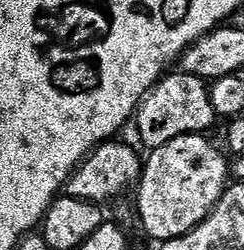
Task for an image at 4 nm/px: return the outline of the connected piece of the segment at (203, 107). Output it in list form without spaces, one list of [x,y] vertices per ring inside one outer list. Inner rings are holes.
[[[180,72],[166,73],[160,78],[138,104],[135,115],[140,145],[149,150],[158,150],[163,144],[184,134],[205,134],[219,122],[215,108],[211,108],[210,83],[199,76]]]

